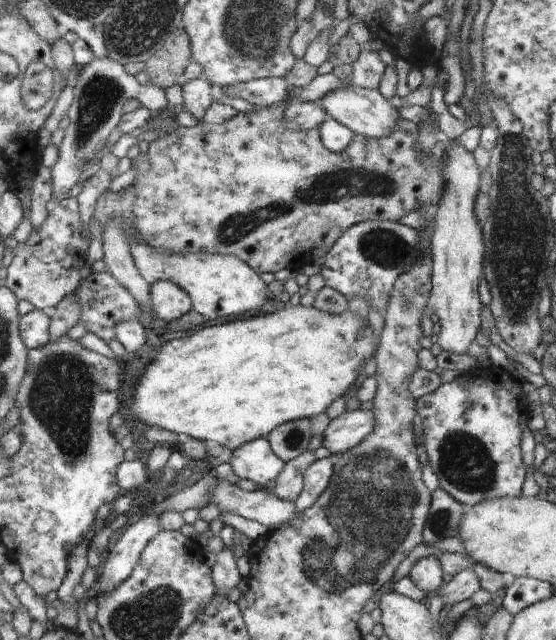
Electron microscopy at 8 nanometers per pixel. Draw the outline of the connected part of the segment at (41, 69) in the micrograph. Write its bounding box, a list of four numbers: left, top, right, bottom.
[19,61,53,111]

